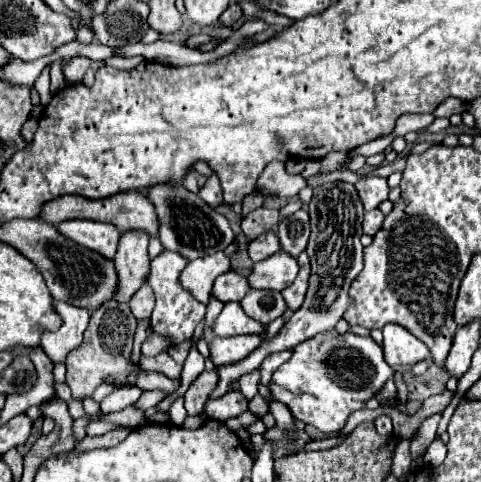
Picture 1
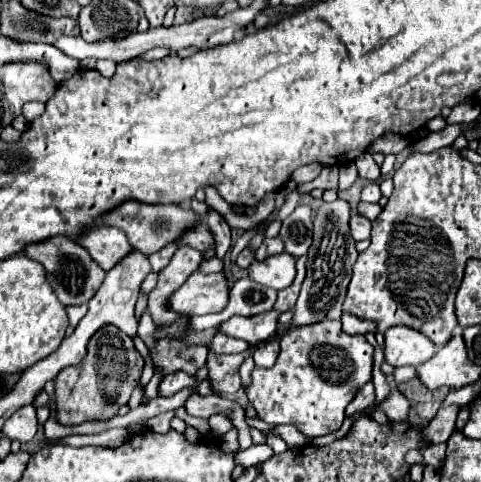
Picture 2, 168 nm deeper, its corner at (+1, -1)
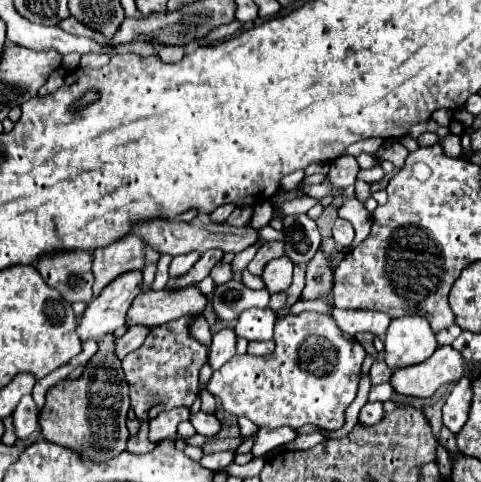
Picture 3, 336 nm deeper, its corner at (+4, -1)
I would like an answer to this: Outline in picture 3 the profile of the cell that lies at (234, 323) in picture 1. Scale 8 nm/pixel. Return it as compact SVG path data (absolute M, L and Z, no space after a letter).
M246 309L234 331L236 335L248 339L248 341L266 341L272 339L272 327L276 323L276 313L272 309Z

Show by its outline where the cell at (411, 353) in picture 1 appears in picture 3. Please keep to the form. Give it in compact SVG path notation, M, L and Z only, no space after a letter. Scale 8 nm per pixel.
M416 315L392 319L384 345L384 361L390 369L416 365L428 359L438 347L428 319Z

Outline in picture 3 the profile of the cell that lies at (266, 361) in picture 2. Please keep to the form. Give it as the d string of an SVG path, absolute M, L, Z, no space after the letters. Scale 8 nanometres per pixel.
M250 341L248 353L250 355L268 355L274 349L274 341Z

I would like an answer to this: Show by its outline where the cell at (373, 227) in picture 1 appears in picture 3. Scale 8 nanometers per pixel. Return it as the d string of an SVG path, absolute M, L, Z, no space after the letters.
M336 219L334 227L332 227L332 237L338 247L348 247L354 239L354 229L346 219Z

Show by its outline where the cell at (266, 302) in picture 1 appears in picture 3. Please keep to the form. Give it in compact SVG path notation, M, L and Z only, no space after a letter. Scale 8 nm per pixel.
M228 281L226 289L224 289L224 285L214 287L210 305L220 319L232 321L244 309L268 307L268 299L270 299L270 293L266 289L252 291L244 285L236 285L236 281Z

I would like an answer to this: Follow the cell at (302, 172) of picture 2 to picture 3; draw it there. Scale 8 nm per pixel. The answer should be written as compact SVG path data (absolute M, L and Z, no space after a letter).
M294 171L294 173L286 175L284 181L280 181L280 187L282 187L282 191L292 191L292 189L296 189L296 185L298 185L302 179L304 179L304 171Z

